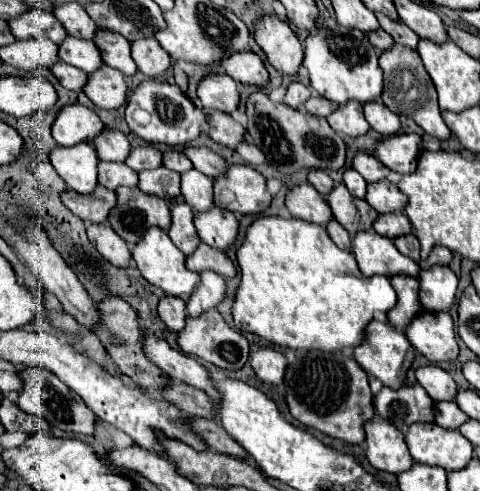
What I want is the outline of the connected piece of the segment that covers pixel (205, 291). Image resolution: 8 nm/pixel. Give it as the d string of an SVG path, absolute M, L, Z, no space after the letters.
M204 272L200 274L200 284L194 290L194 294L188 298L186 304L186 312L192 318L198 318L200 314L204 314L210 308L216 308L224 296L226 296L226 282L222 276L214 274L214 272Z

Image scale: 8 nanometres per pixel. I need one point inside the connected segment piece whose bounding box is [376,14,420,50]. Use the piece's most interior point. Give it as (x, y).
(400, 33)

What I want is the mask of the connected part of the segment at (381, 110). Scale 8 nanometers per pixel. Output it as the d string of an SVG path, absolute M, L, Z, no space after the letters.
M370 102L364 106L364 116L368 120L368 124L380 132L382 136L394 136L400 132L400 118L390 112L382 102Z

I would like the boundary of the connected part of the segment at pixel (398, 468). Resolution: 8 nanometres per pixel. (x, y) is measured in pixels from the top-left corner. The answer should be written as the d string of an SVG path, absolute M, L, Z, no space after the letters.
M378 416L366 424L366 456L376 470L390 474L410 470L414 464L404 434Z

